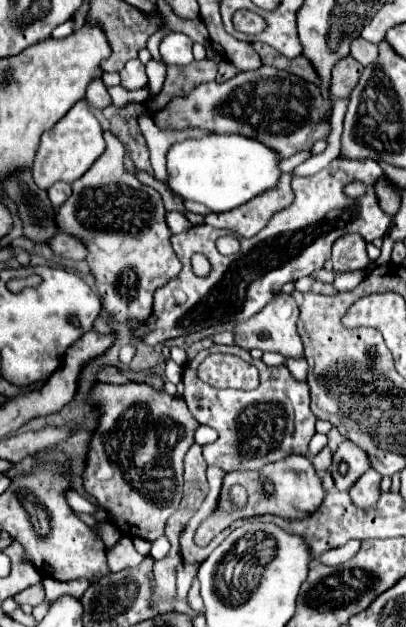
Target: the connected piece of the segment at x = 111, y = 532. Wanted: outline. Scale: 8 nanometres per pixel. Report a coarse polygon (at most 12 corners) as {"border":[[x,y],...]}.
{"border":[[100,522],[96,532],[112,548],[120,538],[116,526],[108,522]]}

